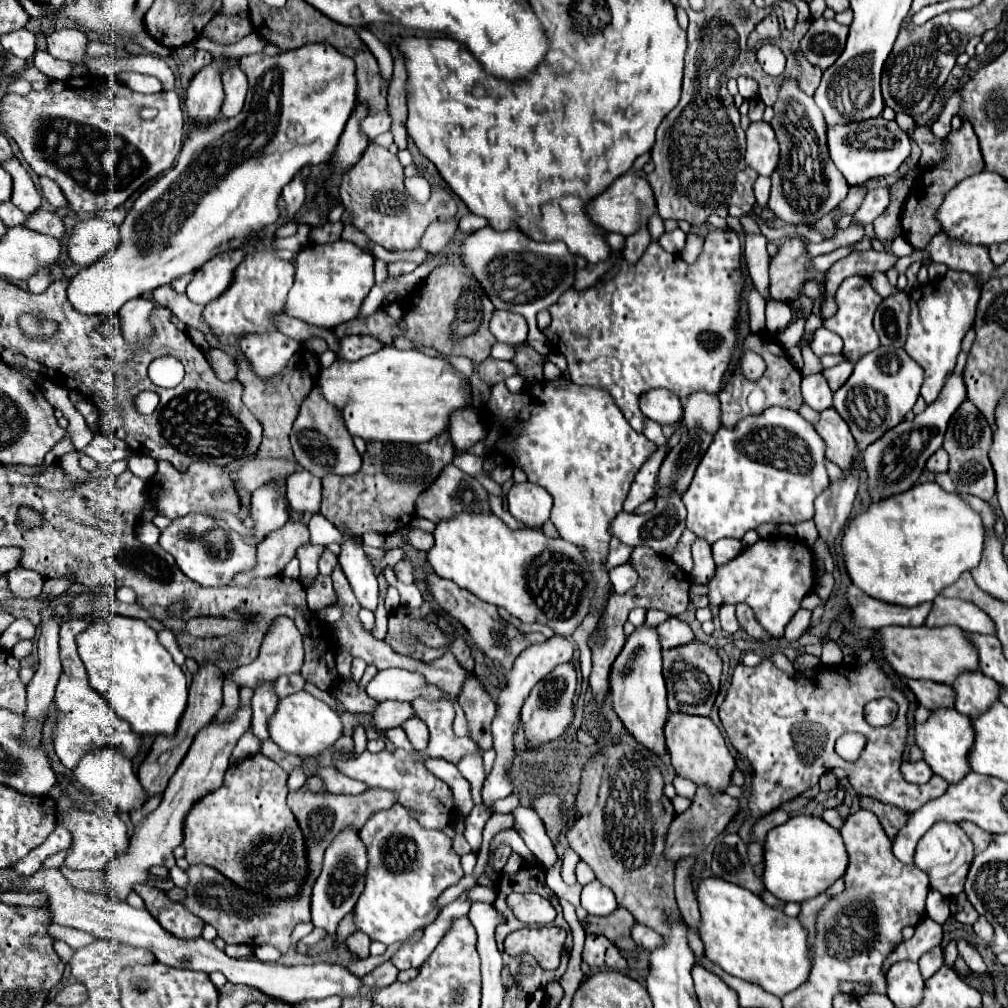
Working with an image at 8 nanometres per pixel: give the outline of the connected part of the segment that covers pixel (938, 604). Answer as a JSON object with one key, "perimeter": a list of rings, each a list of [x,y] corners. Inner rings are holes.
{"perimeter":[[[938,595],[934,599],[934,607],[926,619],[928,627],[944,627],[944,625],[958,625],[968,633],[980,635],[996,635],[994,621],[980,611],[976,605],[960,601],[960,599],[946,599]]]}

